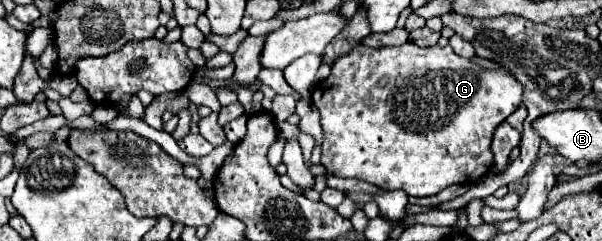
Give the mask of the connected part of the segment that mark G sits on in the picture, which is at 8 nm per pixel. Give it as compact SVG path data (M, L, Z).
M405 42L401 46L387 46L387 48L369 48L363 44L357 44L351 52L343 54L341 58L335 60L331 68L331 76L323 82L317 82L313 94L311 94L313 104L321 112L321 126L323 126L323 146L321 146L321 164L339 178L357 178L369 184L375 184L383 190L403 190L407 196L435 196L447 186L453 184L475 184L483 176L487 176L493 168L493 152L491 152L491 138L495 128L511 116L517 106L523 102L523 86L519 80L513 78L511 72L507 72L501 64L487 60L487 58L471 58L465 60L457 56L451 46L439 48L419 48L413 42Z

